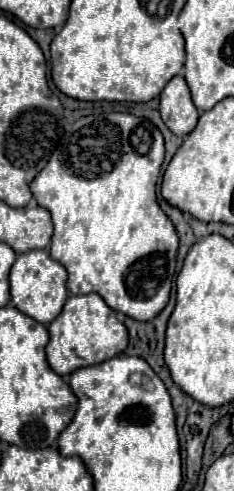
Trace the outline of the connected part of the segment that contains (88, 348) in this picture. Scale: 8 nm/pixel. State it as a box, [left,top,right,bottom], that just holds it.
[46,293,128,377]

